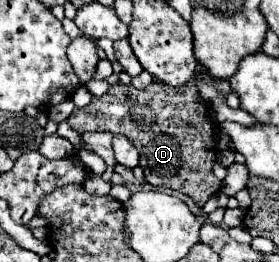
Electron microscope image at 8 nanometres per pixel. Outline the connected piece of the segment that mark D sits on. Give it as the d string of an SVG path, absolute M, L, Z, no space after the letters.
M115 83L105 95L93 97L87 107L75 107L67 121L77 133L109 131L113 135L125 135L139 151L139 167L143 169L145 181L153 187L167 187L177 193L189 195L199 207L203 207L211 195L221 191L221 181L217 181L217 177L213 175L213 161L217 153L215 123L211 123L211 117L199 101L197 87L193 83L187 83L179 89L165 83L151 83L147 89L141 91L133 85L125 87L121 83Z

